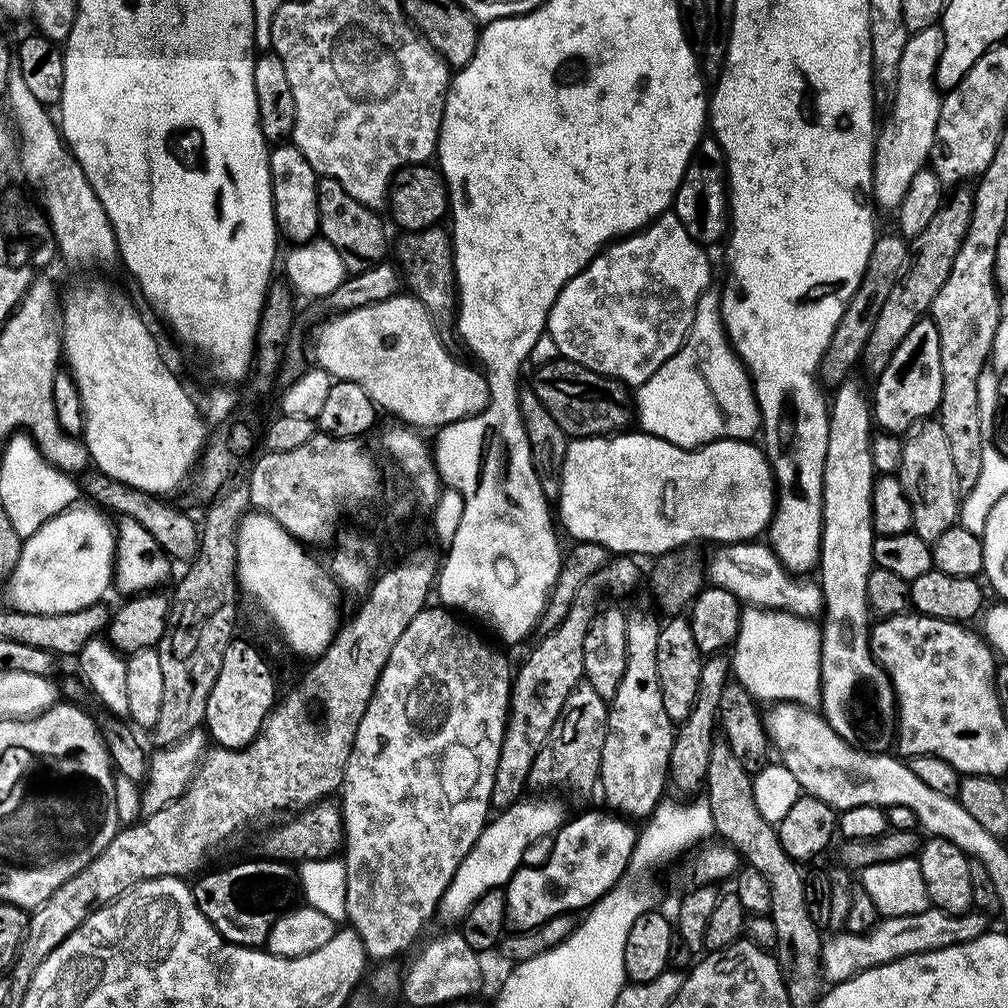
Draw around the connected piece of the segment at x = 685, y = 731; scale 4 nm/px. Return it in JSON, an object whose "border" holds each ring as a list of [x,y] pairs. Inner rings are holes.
{"border":[[[713,654],[704,660],[702,674],[698,678],[698,698],[690,714],[686,716],[674,732],[672,749],[670,750],[670,766],[668,767],[668,782],[671,791],[681,792],[681,797],[692,798],[696,791],[704,788],[706,766],[710,766],[710,746],[717,735],[718,719],[722,690],[730,682],[730,660],[727,655]]]}

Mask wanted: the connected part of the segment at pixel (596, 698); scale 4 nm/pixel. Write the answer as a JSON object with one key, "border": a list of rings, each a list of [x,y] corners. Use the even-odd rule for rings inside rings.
{"border":[[[587,682],[578,683],[574,690],[570,690],[570,698],[566,698],[558,722],[554,722],[542,750],[538,750],[538,758],[534,758],[534,766],[528,776],[528,783],[533,789],[573,788],[576,792],[588,792],[597,787],[609,707],[609,701],[602,699],[598,690]]]}

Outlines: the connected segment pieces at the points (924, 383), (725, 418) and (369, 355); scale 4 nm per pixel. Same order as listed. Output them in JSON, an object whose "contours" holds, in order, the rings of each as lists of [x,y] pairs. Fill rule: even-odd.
{"contours":[[[[925,318],[910,326],[910,334],[898,342],[894,358],[890,358],[886,370],[875,377],[874,384],[876,389],[870,392],[872,419],[881,433],[907,433],[939,413],[942,402],[942,346],[938,326],[933,320]]],[[[709,290],[698,298],[694,322],[684,345],[668,359],[634,396],[639,427],[678,447],[695,449],[712,440],[751,441],[761,431],[760,409],[752,393],[752,378],[740,361],[720,321],[720,293]]],[[[411,294],[391,296],[386,302],[355,308],[331,317],[329,324],[320,328],[316,336],[316,360],[336,380],[358,382],[376,404],[381,413],[393,412],[397,421],[417,430],[432,428],[439,430],[445,424],[464,420],[478,414],[488,405],[488,382],[475,367],[459,364],[447,352],[445,341],[441,340],[432,315],[422,302]]]]}

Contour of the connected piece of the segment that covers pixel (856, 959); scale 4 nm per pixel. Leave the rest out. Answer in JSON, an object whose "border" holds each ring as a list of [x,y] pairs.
{"border":[[[929,907],[918,914],[884,916],[875,928],[862,934],[850,931],[837,932],[824,940],[820,964],[828,982],[839,982],[871,968],[882,966],[891,960],[906,958],[910,954],[922,954],[930,950],[942,950],[946,946],[958,946],[970,942],[989,931],[989,917],[979,910],[963,912],[961,916],[946,914],[946,910]]]}

